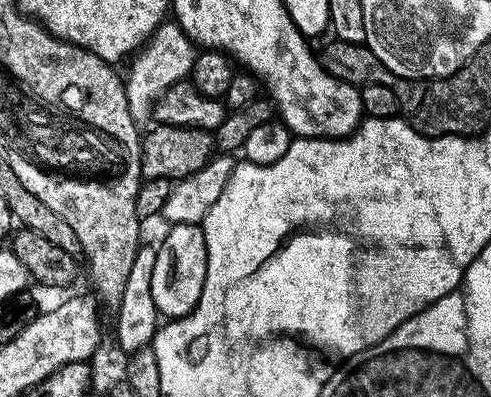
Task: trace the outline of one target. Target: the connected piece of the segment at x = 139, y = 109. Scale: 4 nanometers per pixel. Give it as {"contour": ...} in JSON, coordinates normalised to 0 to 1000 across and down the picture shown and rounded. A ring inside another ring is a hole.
{"contour":[[[340,50],[326,60],[303,103],[277,128],[269,149],[271,169],[263,176],[263,196],[253,199],[259,262],[273,305],[293,310],[310,290],[312,264],[336,239],[348,212],[373,207],[385,196],[397,144],[397,111],[371,81],[354,53]]]}

